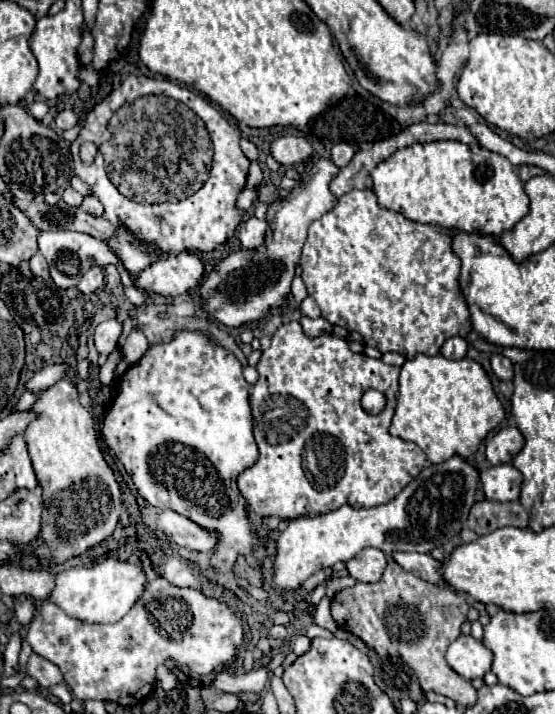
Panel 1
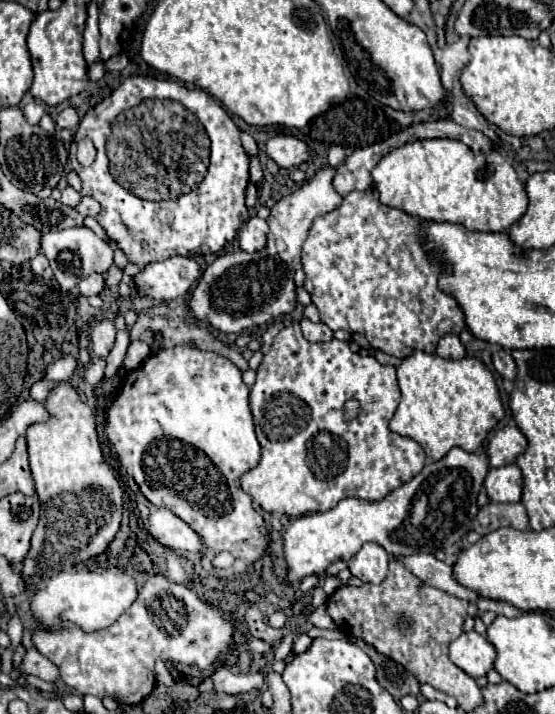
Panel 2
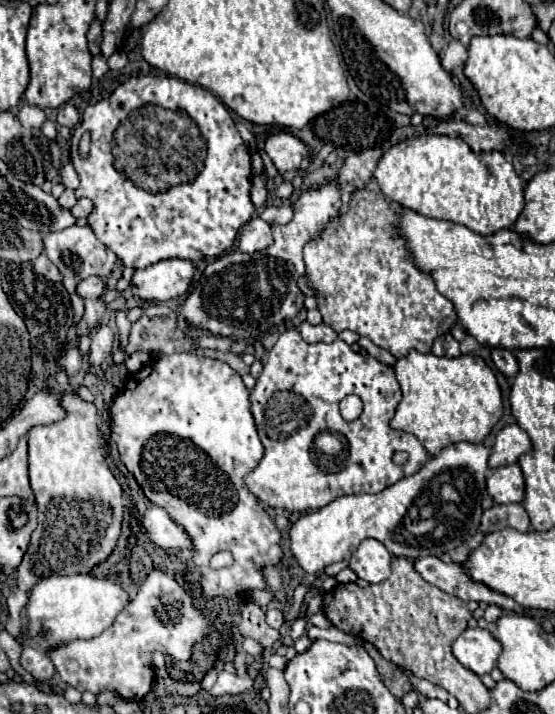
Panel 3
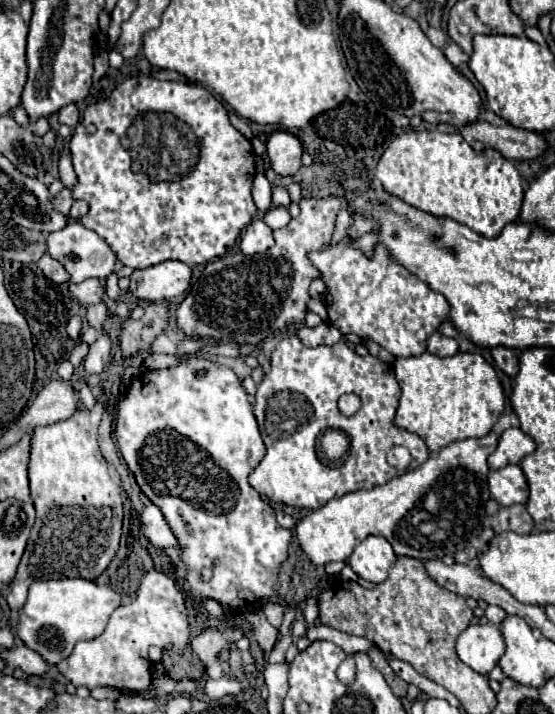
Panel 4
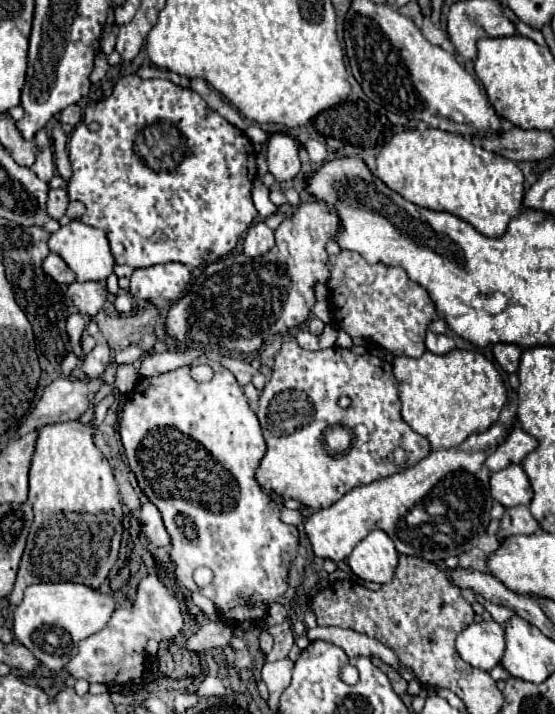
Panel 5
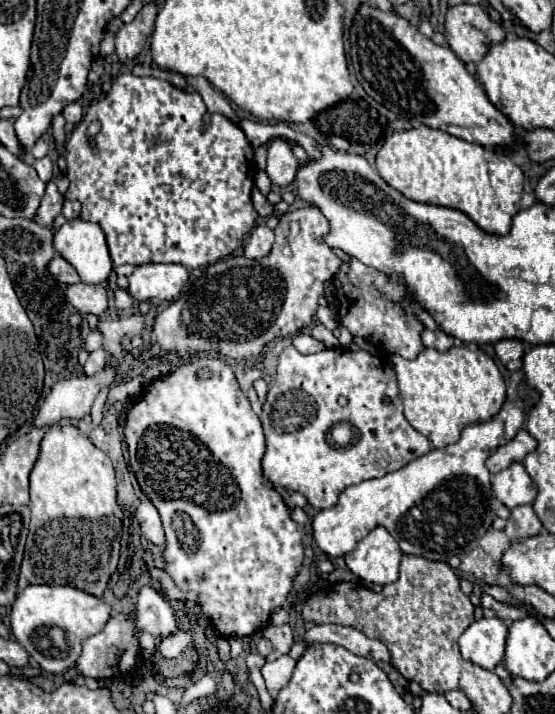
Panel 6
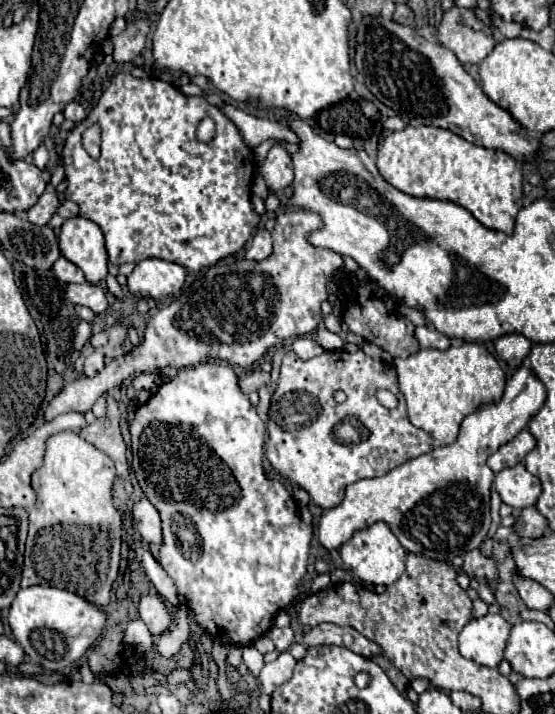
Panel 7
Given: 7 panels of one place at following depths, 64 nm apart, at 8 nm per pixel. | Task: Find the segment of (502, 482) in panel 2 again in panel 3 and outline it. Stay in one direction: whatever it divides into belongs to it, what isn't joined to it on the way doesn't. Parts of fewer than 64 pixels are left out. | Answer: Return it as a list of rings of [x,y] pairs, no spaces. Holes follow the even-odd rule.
[[[518,464],[494,468],[486,480],[486,486],[496,504],[512,504],[524,500],[524,476]]]

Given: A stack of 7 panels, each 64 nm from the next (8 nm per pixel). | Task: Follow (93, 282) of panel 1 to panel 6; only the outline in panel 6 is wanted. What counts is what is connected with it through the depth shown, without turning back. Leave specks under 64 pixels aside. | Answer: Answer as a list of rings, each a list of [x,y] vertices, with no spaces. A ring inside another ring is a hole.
[[[70,284],[66,290],[66,300],[80,312],[80,314],[96,314],[100,316],[108,308],[108,298],[106,298],[106,286],[98,284]]]

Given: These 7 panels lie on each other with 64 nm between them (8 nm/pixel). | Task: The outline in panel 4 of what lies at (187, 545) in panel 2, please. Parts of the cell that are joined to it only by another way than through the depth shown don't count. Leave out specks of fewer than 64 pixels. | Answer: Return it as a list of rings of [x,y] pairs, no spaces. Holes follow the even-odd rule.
[[[148,504],[142,510],[142,528],[144,528],[146,538],[152,542],[152,546],[156,546],[156,548],[174,548],[174,546],[178,546],[176,536],[168,528],[168,524],[166,524],[158,506]]]

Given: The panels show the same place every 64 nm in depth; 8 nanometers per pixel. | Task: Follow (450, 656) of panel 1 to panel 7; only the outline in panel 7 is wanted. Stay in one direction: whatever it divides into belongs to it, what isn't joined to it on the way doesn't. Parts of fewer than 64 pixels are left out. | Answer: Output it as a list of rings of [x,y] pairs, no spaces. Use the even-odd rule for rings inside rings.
[[[502,614],[472,618],[460,632],[460,654],[476,664],[496,668],[504,658],[512,624]]]

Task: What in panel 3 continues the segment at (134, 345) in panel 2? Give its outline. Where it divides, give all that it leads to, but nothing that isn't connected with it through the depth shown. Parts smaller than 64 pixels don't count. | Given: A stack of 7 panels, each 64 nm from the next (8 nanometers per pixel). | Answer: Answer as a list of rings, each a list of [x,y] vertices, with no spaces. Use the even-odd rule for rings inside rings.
[[[136,352],[136,354],[132,354],[132,356],[126,358],[126,368],[128,368],[130,372],[138,372],[138,370],[144,368],[146,364],[150,364],[150,356],[148,356],[146,352]]]

